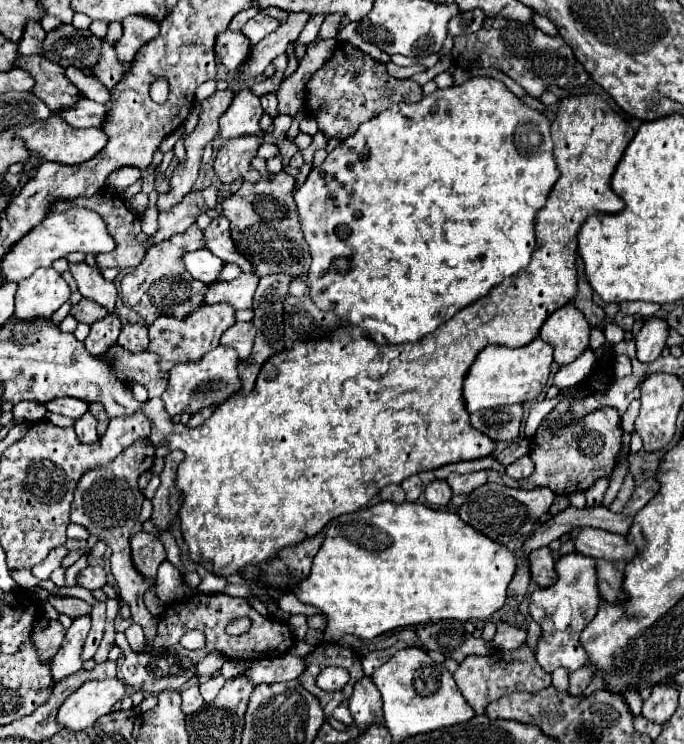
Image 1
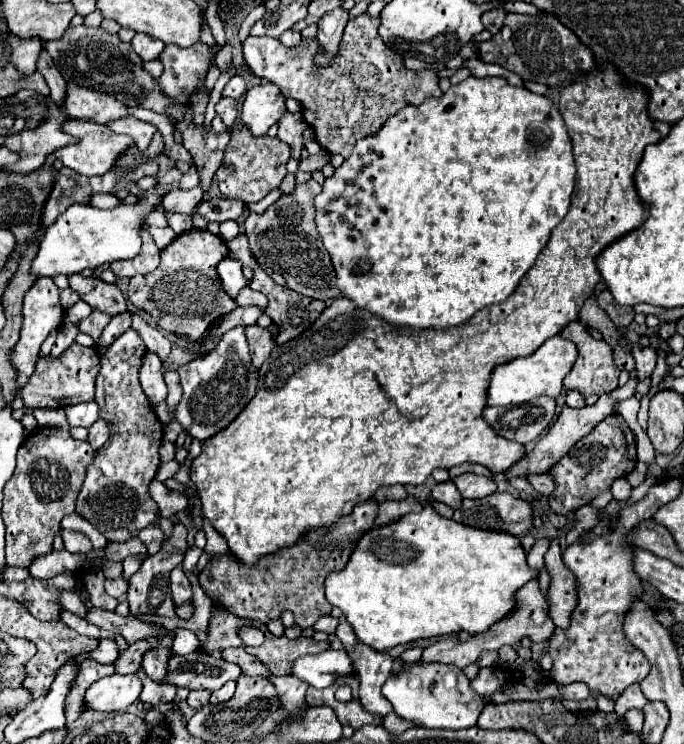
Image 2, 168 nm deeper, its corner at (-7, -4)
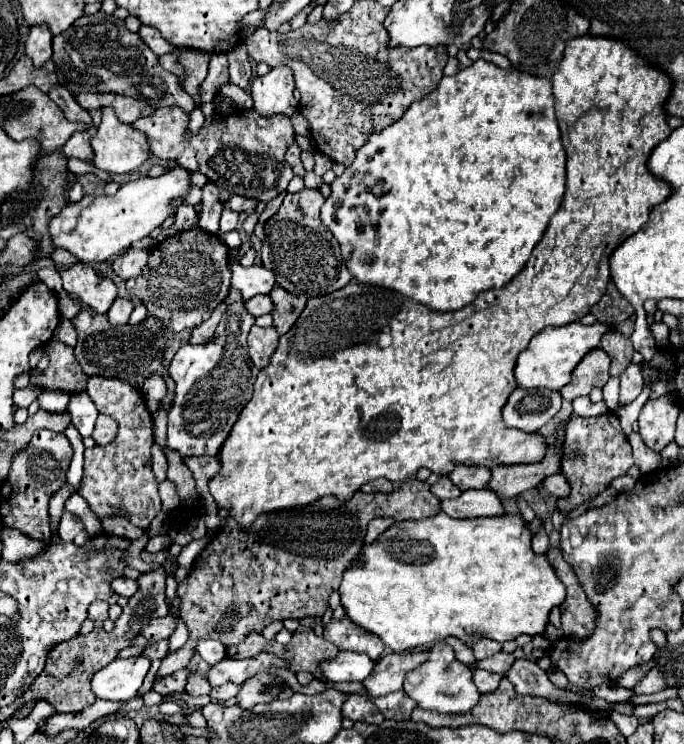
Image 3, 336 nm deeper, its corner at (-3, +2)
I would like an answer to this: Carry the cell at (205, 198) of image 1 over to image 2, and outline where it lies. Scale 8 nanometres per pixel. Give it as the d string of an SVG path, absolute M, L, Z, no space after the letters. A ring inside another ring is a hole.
M213 197L209 201L201 201L195 209L195 215L201 215L207 221L223 223L227 219L237 219L243 213L245 203L239 199L225 199L225 197Z

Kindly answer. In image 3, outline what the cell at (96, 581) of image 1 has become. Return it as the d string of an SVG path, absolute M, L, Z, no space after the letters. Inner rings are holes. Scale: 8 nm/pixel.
M119 577L119 579L115 579L111 585L113 585L115 593L117 593L117 595L123 595L123 597L131 597L131 595L135 595L137 589L139 589L139 583L137 583L135 579L127 579L127 577Z

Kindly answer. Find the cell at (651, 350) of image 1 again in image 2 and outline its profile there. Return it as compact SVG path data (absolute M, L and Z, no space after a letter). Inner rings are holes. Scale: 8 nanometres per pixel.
M645 347L641 353L633 353L633 357L637 361L637 379L645 379L653 373L659 353L653 347Z

